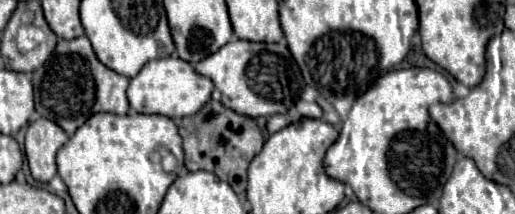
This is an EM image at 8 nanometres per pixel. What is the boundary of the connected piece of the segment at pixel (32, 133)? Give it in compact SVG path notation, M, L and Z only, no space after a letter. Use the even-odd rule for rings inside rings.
M36 119L26 131L26 159L36 181L48 183L56 175L56 151L68 135L52 121Z

